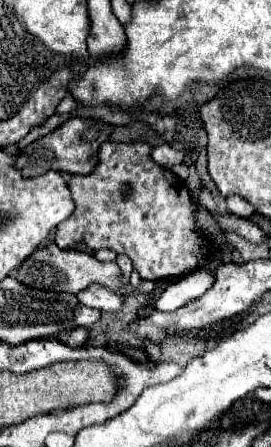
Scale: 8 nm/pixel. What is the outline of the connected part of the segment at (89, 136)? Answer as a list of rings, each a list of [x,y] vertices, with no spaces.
[[[68,119],[64,125],[48,133],[46,137],[40,137],[38,141],[30,143],[22,153],[16,155],[16,169],[22,173],[22,177],[38,177],[46,171],[60,171],[70,175],[88,175],[96,165],[96,153],[100,143],[104,143],[110,137],[110,125],[96,121],[96,119]]]

